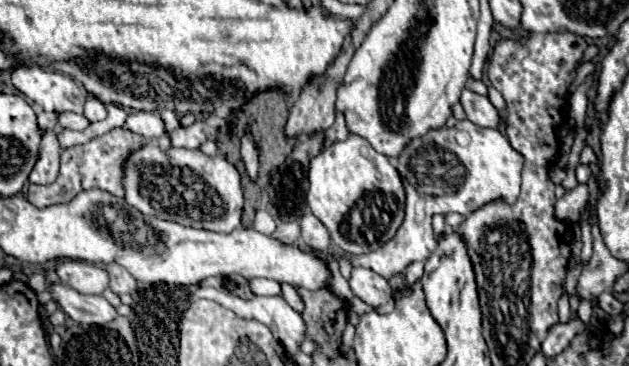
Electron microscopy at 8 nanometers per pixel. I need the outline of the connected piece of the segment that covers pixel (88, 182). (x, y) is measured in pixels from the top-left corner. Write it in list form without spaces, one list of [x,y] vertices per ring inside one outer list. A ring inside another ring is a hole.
[[[116,127],[100,137],[94,137],[92,141],[88,141],[84,145],[70,147],[60,155],[58,179],[50,185],[32,185],[30,183],[26,199],[30,203],[34,203],[34,207],[42,209],[42,207],[58,205],[58,203],[68,203],[70,199],[74,199],[74,195],[78,195],[80,191],[88,191],[88,189],[102,189],[112,195],[124,197],[122,179],[124,179],[126,159],[130,157],[130,153],[138,151],[138,147],[144,147],[146,143],[152,143],[152,139],[146,139],[124,127]]]

